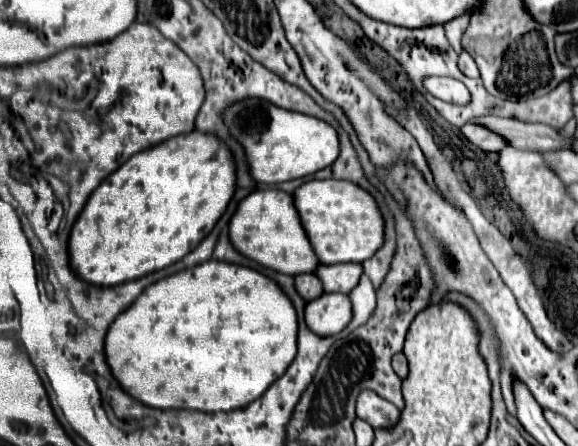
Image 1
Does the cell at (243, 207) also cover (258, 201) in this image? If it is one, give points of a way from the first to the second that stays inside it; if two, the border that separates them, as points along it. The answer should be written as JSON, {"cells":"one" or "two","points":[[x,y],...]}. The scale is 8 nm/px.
{"cells":"one","points":[[250,207]]}

